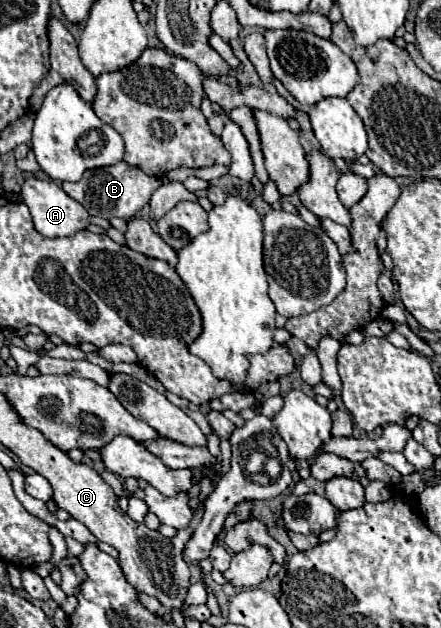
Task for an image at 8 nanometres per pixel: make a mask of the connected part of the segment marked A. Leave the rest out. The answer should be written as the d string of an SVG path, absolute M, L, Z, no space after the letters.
M34 177L26 179L22 185L22 197L24 197L24 203L28 205L28 209L32 213L32 221L34 221L36 231L44 237L72 237L74 233L78 233L90 225L88 211L78 201L74 201L54 181L48 181L48 179L40 181Z

